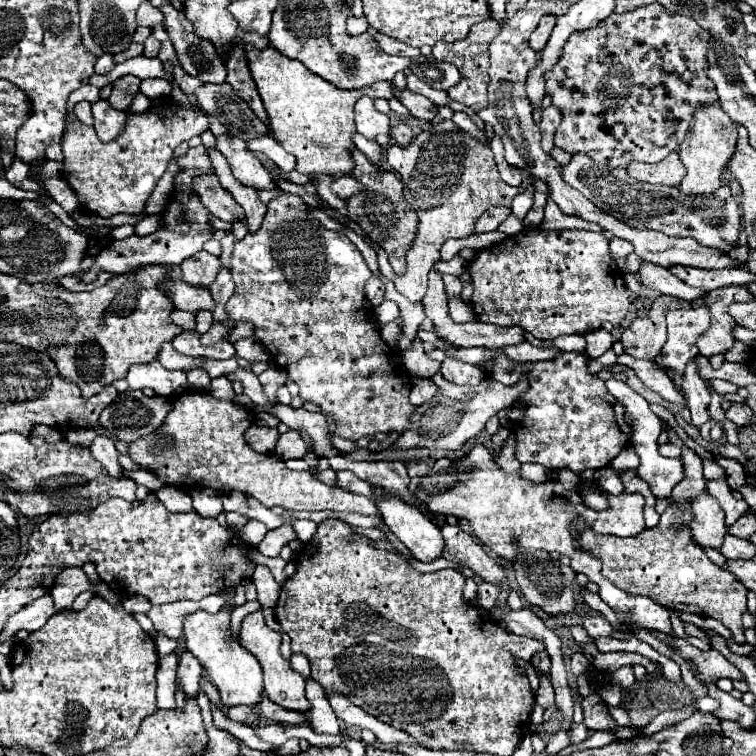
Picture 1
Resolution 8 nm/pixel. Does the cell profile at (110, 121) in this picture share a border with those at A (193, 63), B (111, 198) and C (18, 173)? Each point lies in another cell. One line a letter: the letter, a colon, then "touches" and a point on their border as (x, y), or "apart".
A: apart
B: touches (110, 140)
C: apart

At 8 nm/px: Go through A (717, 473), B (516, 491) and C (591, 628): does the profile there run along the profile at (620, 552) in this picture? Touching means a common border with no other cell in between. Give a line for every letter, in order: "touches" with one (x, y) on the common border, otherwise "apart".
A: touches (702, 470)
B: touches (601, 564)
C: apart

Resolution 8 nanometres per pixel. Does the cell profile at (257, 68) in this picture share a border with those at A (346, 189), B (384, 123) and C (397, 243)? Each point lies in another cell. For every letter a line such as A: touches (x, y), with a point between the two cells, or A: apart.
A: touches (341, 176)
B: touches (366, 96)
C: touches (353, 160)

